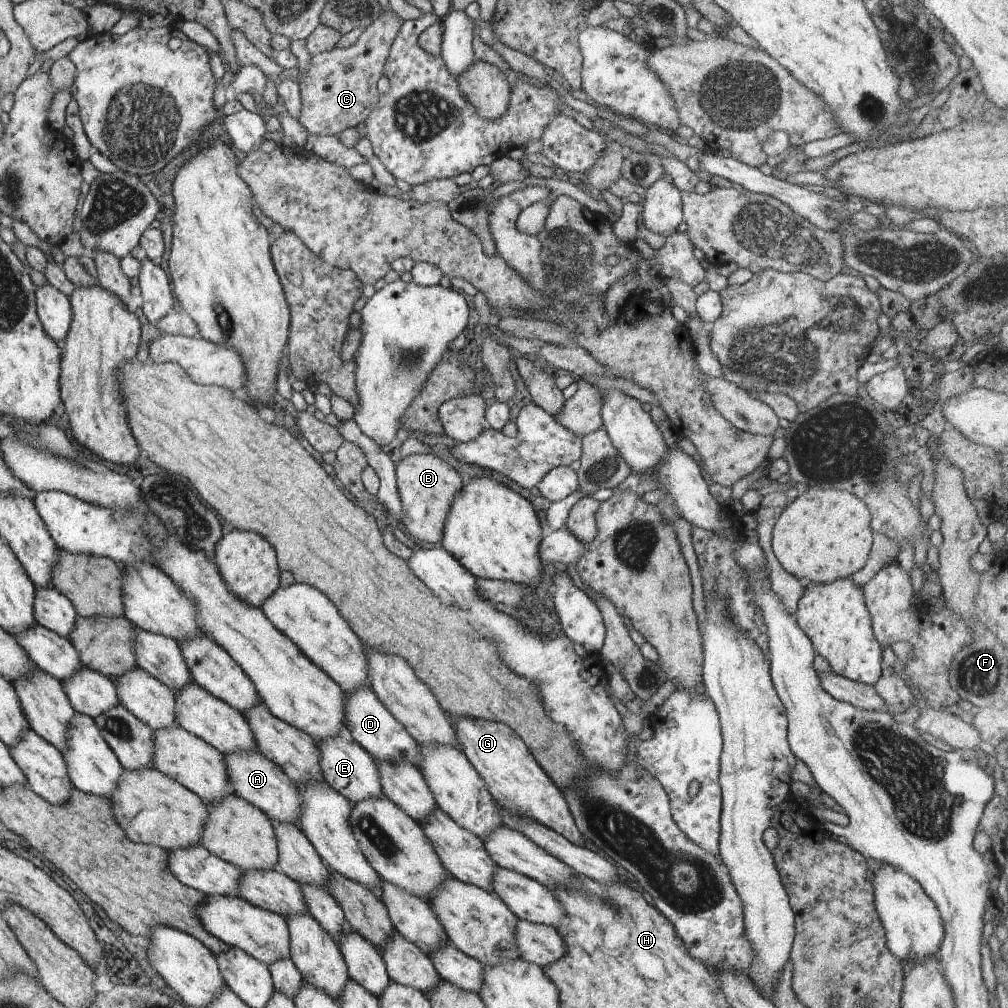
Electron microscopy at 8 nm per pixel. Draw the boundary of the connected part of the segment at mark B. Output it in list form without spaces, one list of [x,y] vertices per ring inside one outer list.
[[[414,453],[404,457],[396,467],[397,487],[403,508],[399,526],[421,542],[440,544],[444,536],[446,516],[452,508],[456,494],[462,490],[462,478],[444,459],[433,453]]]

